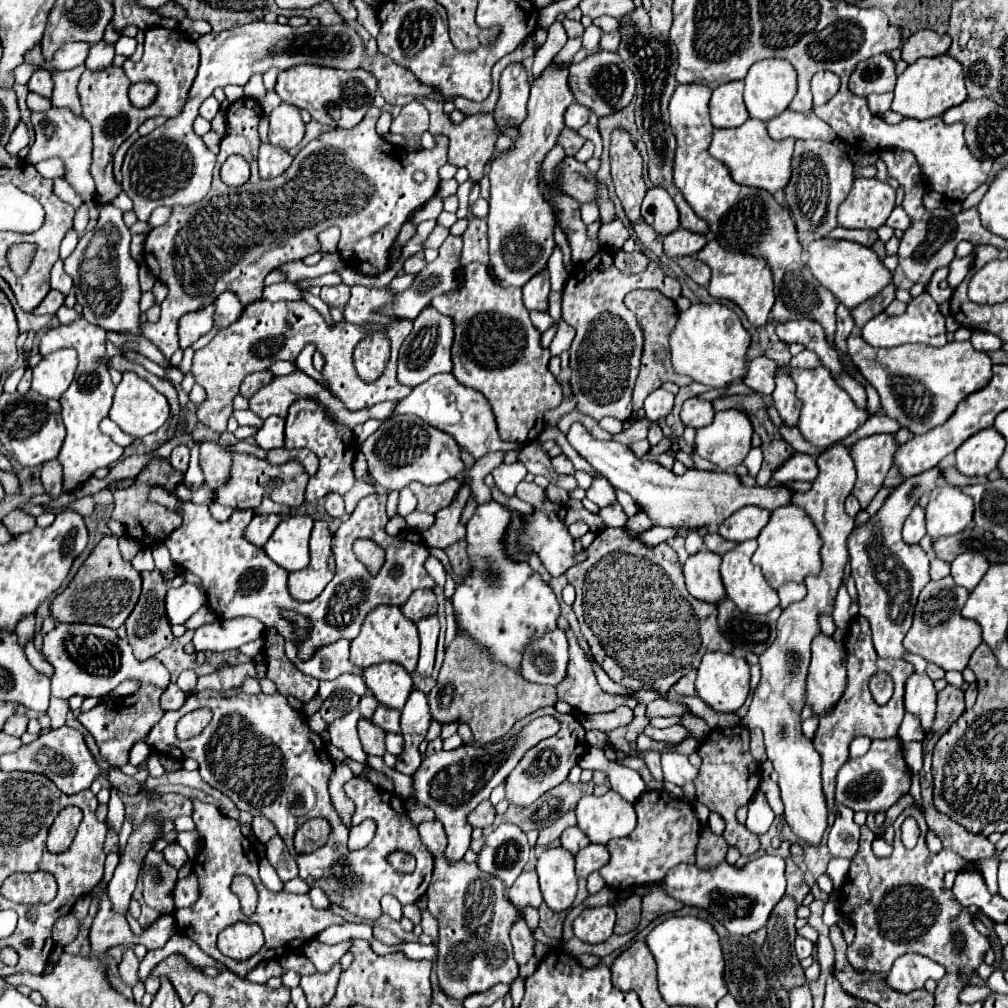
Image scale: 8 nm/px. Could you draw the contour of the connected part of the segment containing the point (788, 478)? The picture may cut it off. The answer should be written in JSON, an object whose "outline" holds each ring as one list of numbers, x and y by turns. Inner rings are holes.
{"outline":[[795,452,795,456,791,456,791,460,787,460,787,464,783,464,783,468,779,468,779,472,775,472,773,478,777,482,787,484,787,482,795,482,795,480,813,482,815,476,817,476,815,458]]}

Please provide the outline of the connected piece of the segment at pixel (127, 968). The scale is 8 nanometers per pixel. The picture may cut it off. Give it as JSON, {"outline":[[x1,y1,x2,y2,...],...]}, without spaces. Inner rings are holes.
{"outline":[[129,948,129,950,123,954,123,960,119,962,121,980,127,982,129,986,135,986,135,984,137,984,137,970,139,970,139,960,137,960,137,956,133,954,133,950]]}

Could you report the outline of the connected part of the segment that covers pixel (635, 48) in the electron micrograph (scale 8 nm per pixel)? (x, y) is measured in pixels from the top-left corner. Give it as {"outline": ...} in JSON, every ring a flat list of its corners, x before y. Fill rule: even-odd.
{"outline":[[637,8,633,12,629,12,627,16,619,18,619,34,621,34,621,42,617,48,617,54,627,62,627,66,635,72,637,78,637,90,635,90,635,122,637,128,645,140,647,152,649,152,649,180,653,182,653,186,665,186,665,190,673,194,673,200,677,204,679,216,681,216,681,228,687,228,691,232,699,232,705,234,707,232,707,224,705,220,701,220,693,208,685,202,685,198,681,196,681,192,675,188,673,184,673,158,675,158,675,136,671,132,669,126,669,100,673,90,677,88,677,80,675,80,675,68,677,68,677,48,675,44,671,44,671,38,667,34,653,34,649,28,641,30,637,26]]}

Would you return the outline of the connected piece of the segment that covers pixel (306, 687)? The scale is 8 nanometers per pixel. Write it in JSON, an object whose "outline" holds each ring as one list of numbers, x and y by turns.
{"outline":[[269,628,265,632,263,652,267,658,267,678,275,682,277,690,283,696,293,696,299,702,307,702,315,696,319,688,319,680,295,668,295,664,285,656,283,636,275,628]]}

